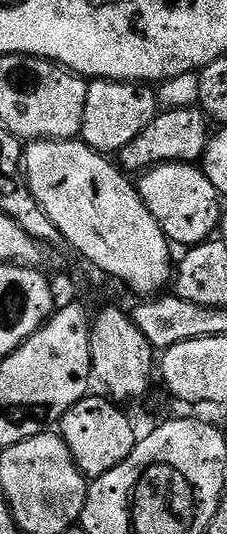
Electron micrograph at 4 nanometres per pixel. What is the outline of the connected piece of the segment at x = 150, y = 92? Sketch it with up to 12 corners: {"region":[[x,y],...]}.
{"region":[[95,79],[81,142],[110,157],[160,108],[153,86]]}

